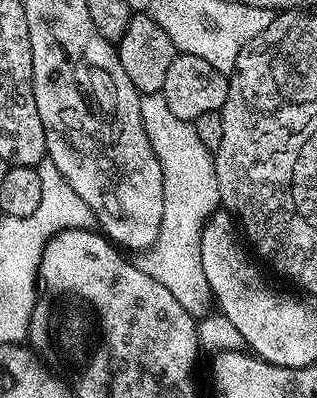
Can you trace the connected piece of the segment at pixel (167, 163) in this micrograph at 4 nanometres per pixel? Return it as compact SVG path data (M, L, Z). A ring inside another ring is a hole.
M162 91L140 95L141 122L153 146L157 162L161 162L163 175L163 217L157 242L138 257L137 263L149 278L157 278L185 310L199 318L207 307L212 307L213 297L209 282L205 282L205 270L201 268L201 234L203 226L219 203L219 187L215 177L215 161L212 149L201 142L194 123L177 118L169 110Z

